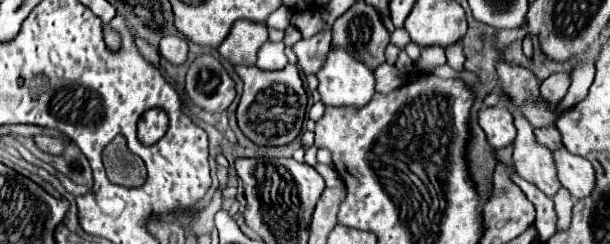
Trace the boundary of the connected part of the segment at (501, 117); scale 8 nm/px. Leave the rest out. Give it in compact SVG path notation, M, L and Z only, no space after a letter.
M496 104L492 108L482 108L478 112L478 122L486 132L490 146L504 148L514 144L516 126L514 126L512 114L502 104Z

